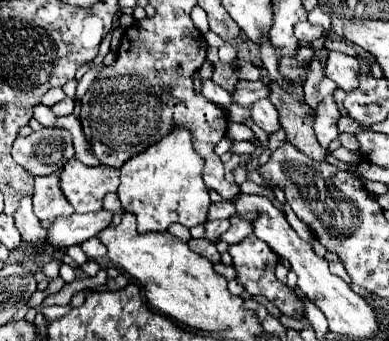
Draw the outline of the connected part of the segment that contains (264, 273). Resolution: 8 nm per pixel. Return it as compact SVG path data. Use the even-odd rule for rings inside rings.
M254 233L250 237L246 237L246 241L236 243L234 249L228 249L228 253L232 255L232 261L234 261L232 265L238 271L238 277L236 279L246 287L246 291L250 295L262 295L262 297L266 297L268 301L272 301L288 317L292 317L296 311L302 311L300 299L286 285L282 285L276 279L276 275L274 275L274 269L276 269L280 257L264 241L260 241L258 237L254 237Z

